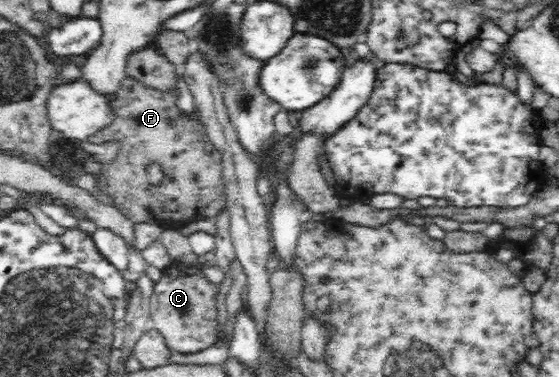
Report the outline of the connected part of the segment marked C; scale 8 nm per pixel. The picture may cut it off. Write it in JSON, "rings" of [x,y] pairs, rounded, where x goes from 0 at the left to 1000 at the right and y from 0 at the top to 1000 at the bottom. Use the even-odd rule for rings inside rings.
{"rings":[[[313,690],[286,714],[288,735],[275,751],[267,788],[274,865],[295,897],[297,912],[309,934],[342,936],[374,920],[388,902],[388,812],[381,782],[392,756],[376,751],[349,708],[313,703]]]}

